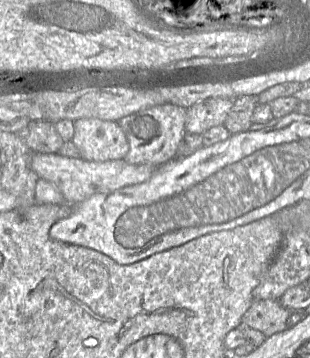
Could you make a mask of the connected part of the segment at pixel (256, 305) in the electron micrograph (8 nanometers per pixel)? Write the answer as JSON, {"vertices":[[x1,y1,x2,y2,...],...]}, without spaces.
{"vertices":[[277,299,254,300,243,315,242,323,270,337,287,329,287,319,292,313]]}

